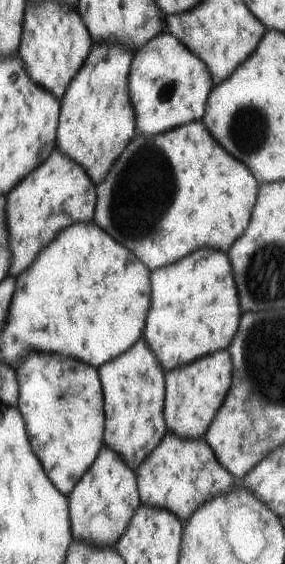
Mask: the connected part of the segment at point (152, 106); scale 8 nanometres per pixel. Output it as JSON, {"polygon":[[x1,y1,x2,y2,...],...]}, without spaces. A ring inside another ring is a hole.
{"polygon":[[168,32,155,36,150,42,146,42,140,50,135,51,127,78,128,98,136,112,136,134,156,136,156,134,164,134,176,126,184,126,188,122,202,120,208,95,214,85,208,66,196,54,192,54,190,49,180,42,179,38,174,38]]}

